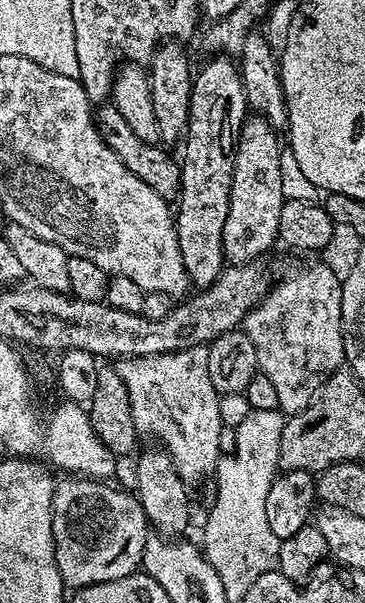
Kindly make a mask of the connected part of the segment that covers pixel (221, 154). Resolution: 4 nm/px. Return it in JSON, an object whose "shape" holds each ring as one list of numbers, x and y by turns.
{"shape":[[216,54,208,59,212,60,206,61,201,68,197,67,192,77,188,123,186,135,182,140,184,160,179,161,180,194,174,208,174,227,178,238,177,247,181,251,182,265,185,267,189,281,195,286,197,284,197,289,200,290,210,287,226,267,224,251,221,250,222,226,226,224,226,210,230,210,230,182,236,157,236,140,240,136,240,128,246,119,246,101,239,67,233,61,231,64,228,61,231,59,224,54]]}

